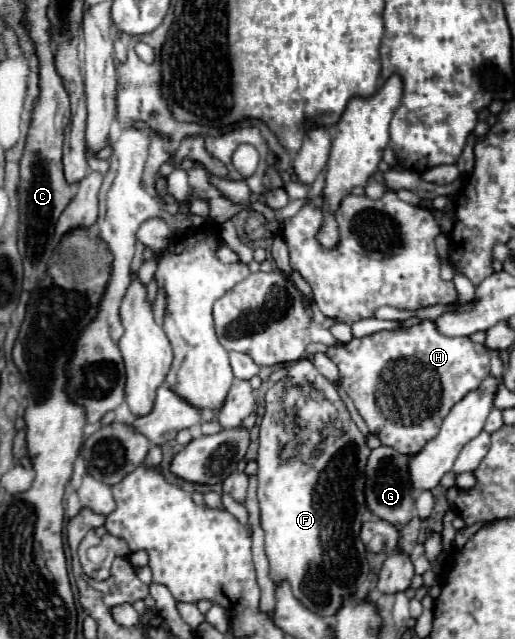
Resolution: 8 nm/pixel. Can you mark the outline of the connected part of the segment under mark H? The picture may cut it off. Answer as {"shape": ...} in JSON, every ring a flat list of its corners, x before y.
{"shape":[[423,320,411,328,383,330,371,336,353,338,347,344,329,346,327,356,339,366,343,374,343,388,355,402,355,408,365,418,371,434,379,434,383,446,395,448,399,454,417,454,441,428,443,418,449,410,463,400,469,392,479,390,481,382,491,376,489,370,489,350,483,344,471,342,471,338,449,338,439,334,433,320]]}

